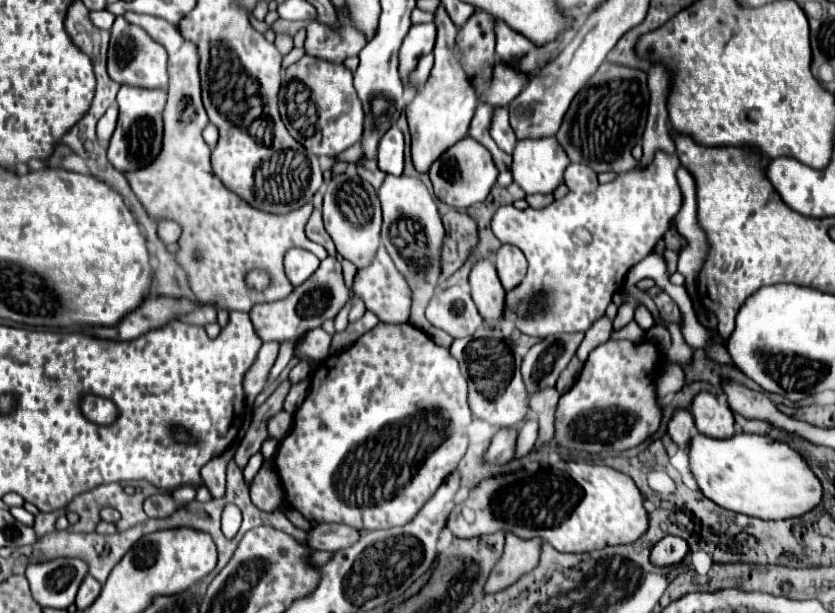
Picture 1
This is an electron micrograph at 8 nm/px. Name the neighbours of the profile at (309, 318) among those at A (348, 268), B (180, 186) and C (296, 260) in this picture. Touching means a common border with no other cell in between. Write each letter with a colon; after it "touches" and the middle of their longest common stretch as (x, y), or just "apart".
A: touches (345, 283)
B: touches (272, 302)
C: touches (309, 276)

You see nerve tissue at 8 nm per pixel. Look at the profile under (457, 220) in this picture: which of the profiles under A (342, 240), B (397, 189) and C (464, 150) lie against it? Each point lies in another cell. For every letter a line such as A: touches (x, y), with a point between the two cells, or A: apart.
A: apart
B: touches (441, 244)
C: touches (456, 209)

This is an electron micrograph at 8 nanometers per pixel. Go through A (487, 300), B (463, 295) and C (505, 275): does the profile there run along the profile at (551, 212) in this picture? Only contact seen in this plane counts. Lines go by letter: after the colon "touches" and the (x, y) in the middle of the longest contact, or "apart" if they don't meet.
A: touches (503, 301)
B: apart
C: touches (525, 259)

